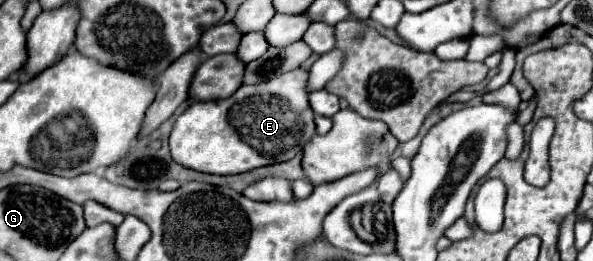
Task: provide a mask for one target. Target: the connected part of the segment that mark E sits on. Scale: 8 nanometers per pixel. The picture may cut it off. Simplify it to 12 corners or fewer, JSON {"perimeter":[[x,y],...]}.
{"perimeter":[[308,71],[194,101],[170,151],[236,175],[290,161],[314,133]]}

